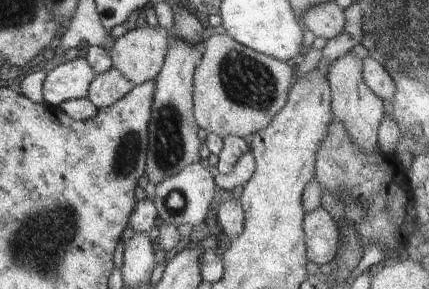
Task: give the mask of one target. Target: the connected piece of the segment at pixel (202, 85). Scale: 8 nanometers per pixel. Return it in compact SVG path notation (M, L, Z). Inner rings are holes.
M214 34L202 44L202 60L193 74L194 118L200 128L222 138L236 135L249 139L255 132L262 130L284 108L290 87L295 80L295 72L287 62L270 58L248 48L228 35Z

